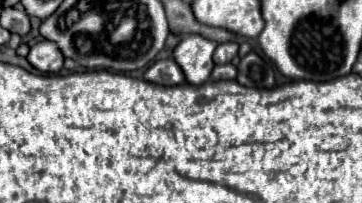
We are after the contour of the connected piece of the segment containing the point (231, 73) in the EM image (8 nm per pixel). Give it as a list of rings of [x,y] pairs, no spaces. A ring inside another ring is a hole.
[[[226,63],[226,65],[216,65],[212,75],[210,75],[212,81],[234,81],[236,79],[236,67]]]

